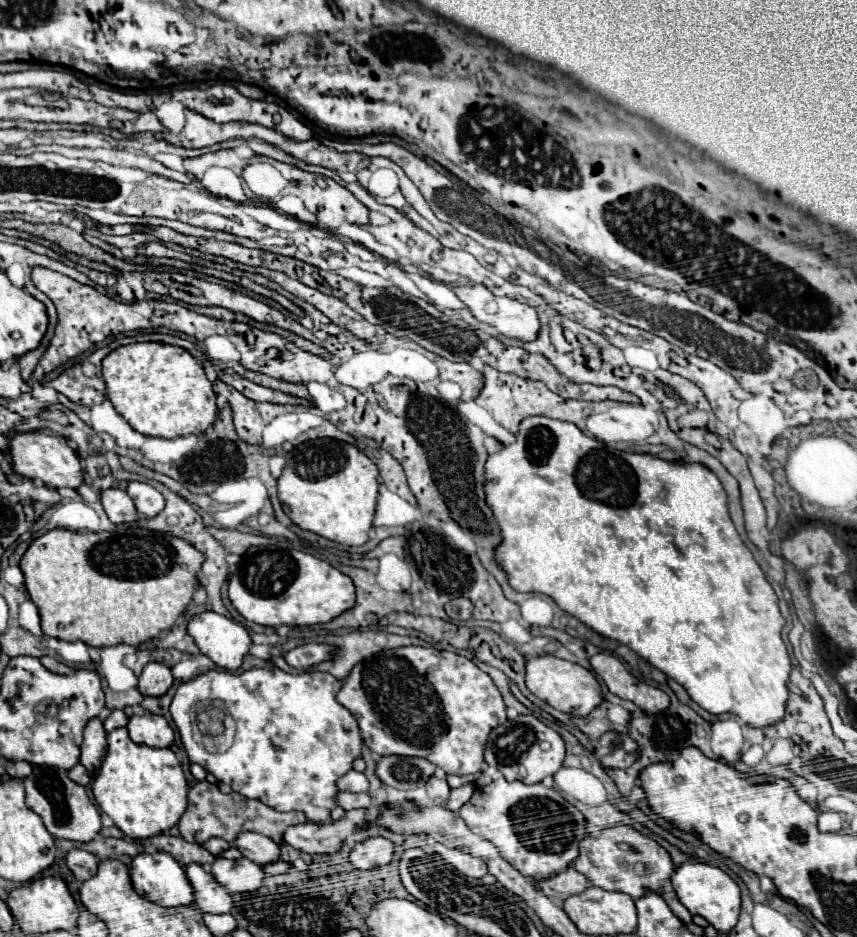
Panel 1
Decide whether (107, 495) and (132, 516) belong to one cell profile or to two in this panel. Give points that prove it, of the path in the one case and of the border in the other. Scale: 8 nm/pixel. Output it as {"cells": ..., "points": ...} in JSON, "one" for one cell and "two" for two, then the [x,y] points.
{"cells":"one","points":[[123,504]]}

